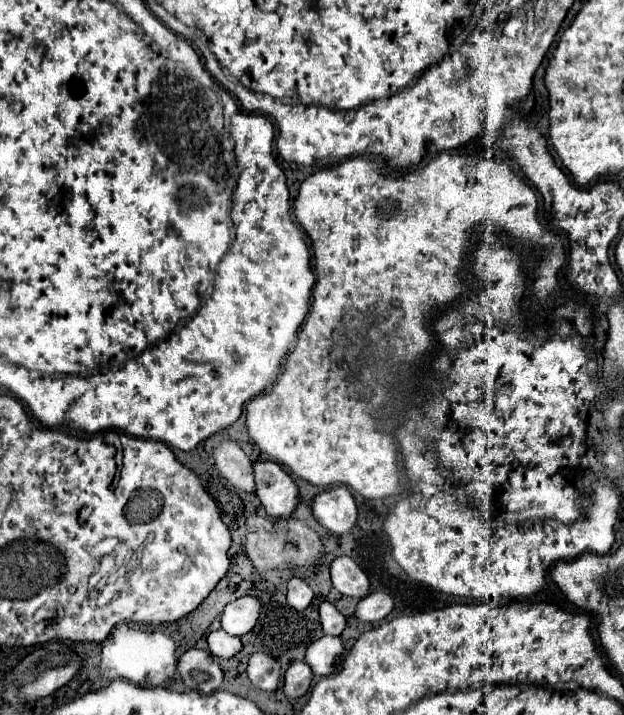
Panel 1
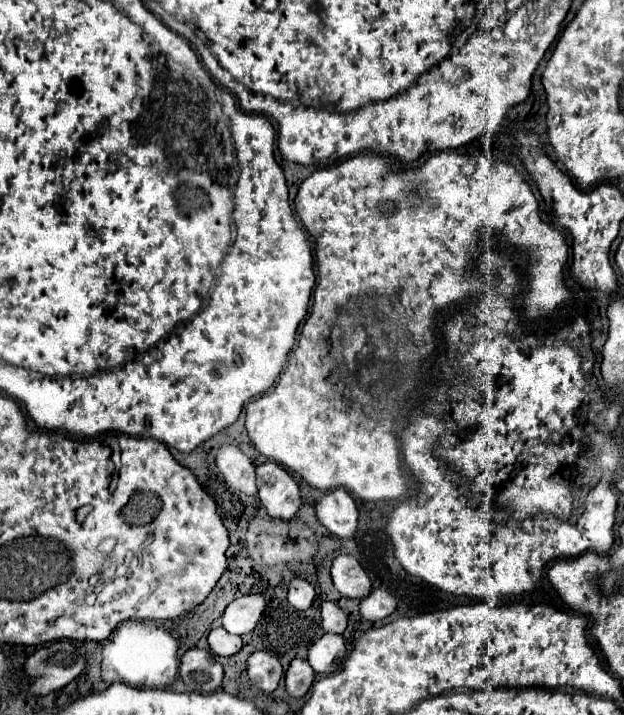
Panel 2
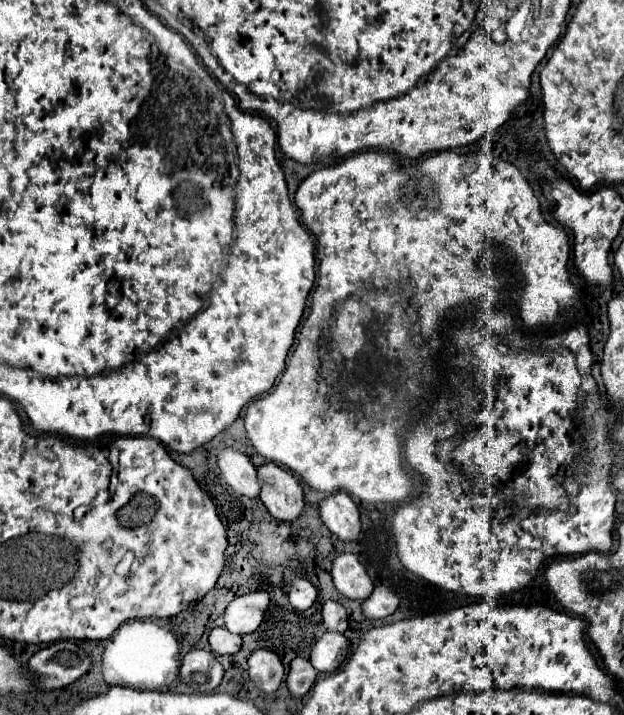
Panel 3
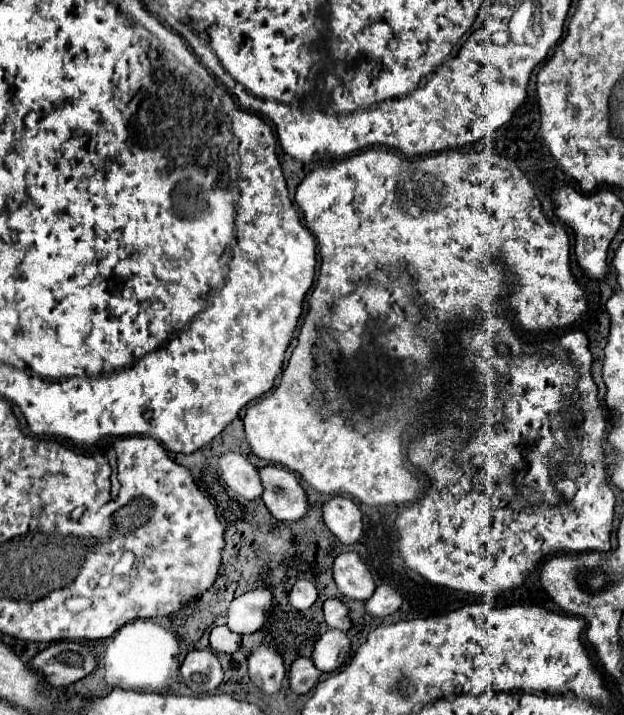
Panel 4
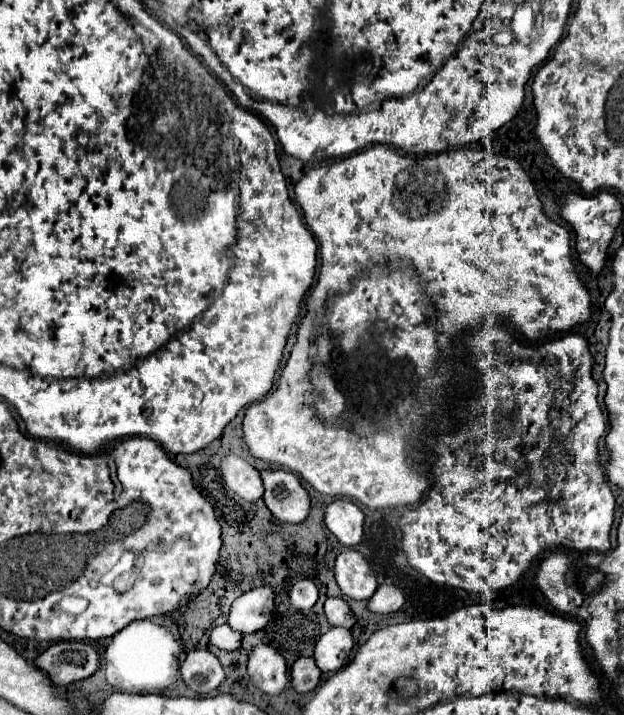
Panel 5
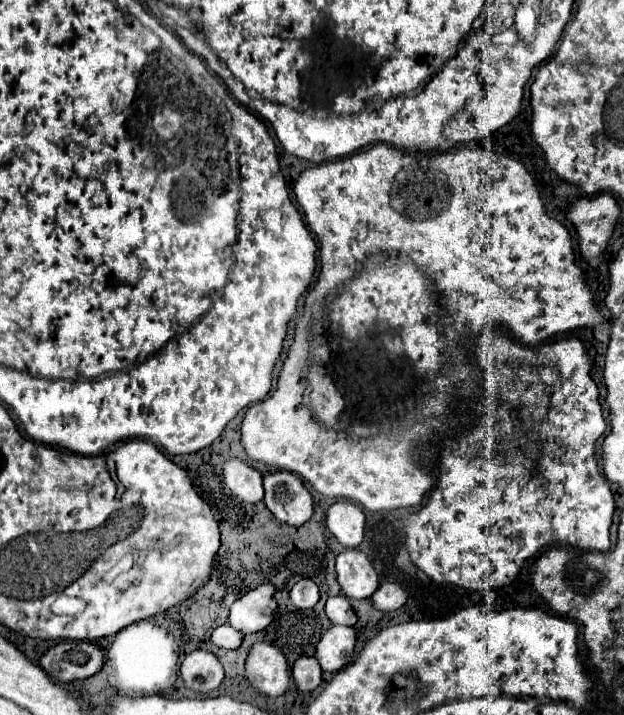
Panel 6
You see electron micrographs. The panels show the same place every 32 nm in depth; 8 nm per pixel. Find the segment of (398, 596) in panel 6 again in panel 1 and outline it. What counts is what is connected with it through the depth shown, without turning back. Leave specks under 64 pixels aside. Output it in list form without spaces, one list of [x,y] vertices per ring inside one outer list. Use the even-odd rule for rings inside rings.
[[[376,590],[360,600],[356,616],[364,622],[378,622],[384,620],[392,610],[394,610],[394,598],[384,590]]]

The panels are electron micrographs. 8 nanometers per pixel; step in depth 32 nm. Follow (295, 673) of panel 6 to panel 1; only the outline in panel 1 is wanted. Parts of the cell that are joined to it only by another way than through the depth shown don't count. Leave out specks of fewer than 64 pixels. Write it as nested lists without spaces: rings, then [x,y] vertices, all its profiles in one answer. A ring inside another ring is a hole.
[[[294,660],[284,674],[284,692],[288,698],[302,698],[312,686],[314,674],[306,662]]]

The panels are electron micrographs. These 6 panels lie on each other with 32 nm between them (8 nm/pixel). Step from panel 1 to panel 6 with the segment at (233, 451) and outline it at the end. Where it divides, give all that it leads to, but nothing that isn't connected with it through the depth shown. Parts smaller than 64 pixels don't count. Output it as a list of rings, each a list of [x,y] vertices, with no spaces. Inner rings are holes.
[[[240,458],[224,462],[224,482],[240,500],[248,504],[258,504],[264,498],[262,476]]]

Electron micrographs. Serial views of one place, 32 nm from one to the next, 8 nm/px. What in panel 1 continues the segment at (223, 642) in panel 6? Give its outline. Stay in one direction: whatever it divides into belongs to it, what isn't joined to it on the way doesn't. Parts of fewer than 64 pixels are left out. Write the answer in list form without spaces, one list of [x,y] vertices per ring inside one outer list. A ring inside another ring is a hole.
[[[220,628],[220,630],[214,630],[208,634],[208,648],[218,658],[232,658],[234,654],[240,652],[242,642],[238,636],[230,636],[228,632],[224,632]]]

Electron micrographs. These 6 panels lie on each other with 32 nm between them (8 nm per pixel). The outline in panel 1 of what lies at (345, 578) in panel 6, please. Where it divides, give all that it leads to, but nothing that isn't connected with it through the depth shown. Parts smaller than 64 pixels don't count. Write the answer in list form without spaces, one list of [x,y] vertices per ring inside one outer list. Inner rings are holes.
[[[338,556],[334,558],[330,566],[332,574],[332,584],[342,596],[352,596],[352,598],[364,598],[370,592],[370,580],[364,574],[364,570],[356,564],[354,558],[350,556]]]

